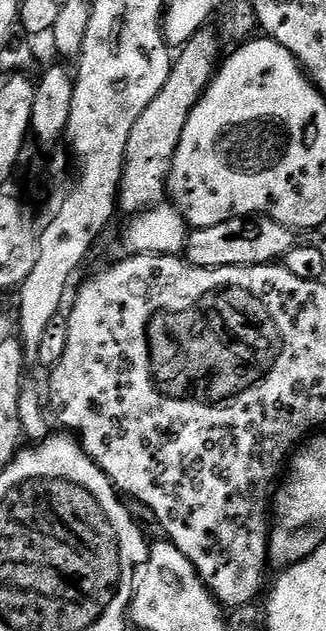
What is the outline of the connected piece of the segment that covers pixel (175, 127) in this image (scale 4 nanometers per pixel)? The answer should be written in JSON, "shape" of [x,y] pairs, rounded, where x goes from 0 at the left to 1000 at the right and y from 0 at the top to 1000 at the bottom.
{"shape":[[[647,46],[607,49],[546,82],[494,147],[457,160],[457,173],[420,185],[396,211],[396,230],[383,230],[377,284],[365,288],[362,326],[374,333],[380,328],[399,338],[423,338],[503,320],[512,282],[567,204],[567,192],[580,192],[580,179],[656,125],[675,97],[672,68]]]}

